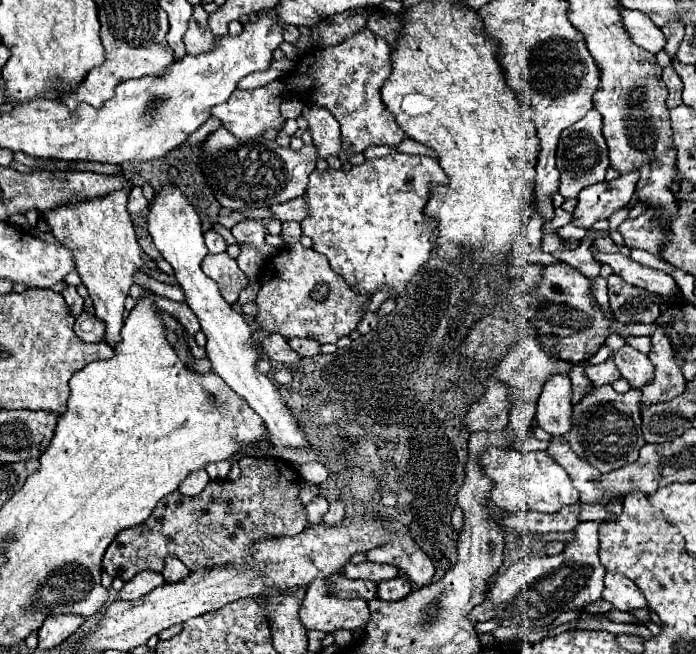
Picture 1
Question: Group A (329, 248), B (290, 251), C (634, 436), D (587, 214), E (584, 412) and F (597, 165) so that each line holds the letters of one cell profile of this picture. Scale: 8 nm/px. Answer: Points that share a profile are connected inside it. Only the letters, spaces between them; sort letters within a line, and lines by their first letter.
A
B
C E
D
F

